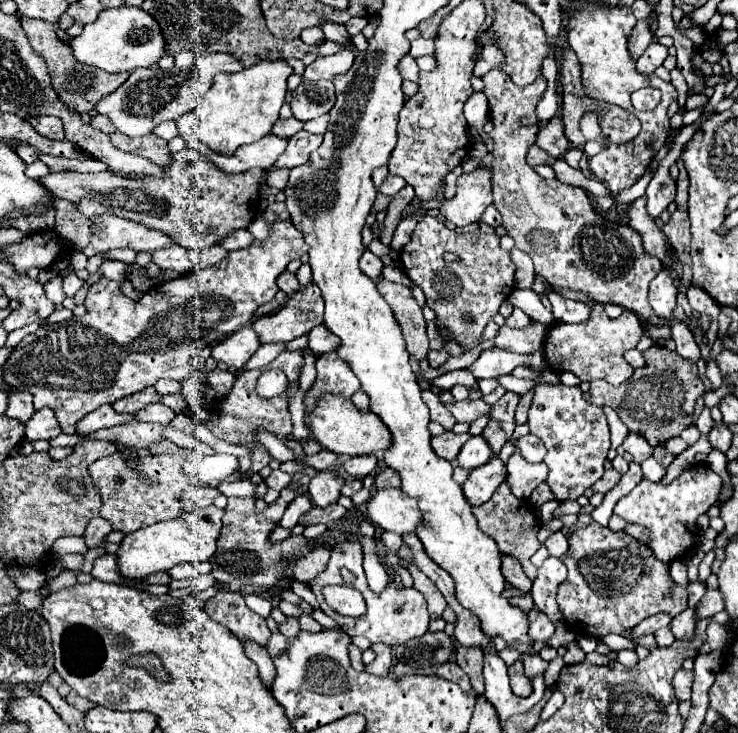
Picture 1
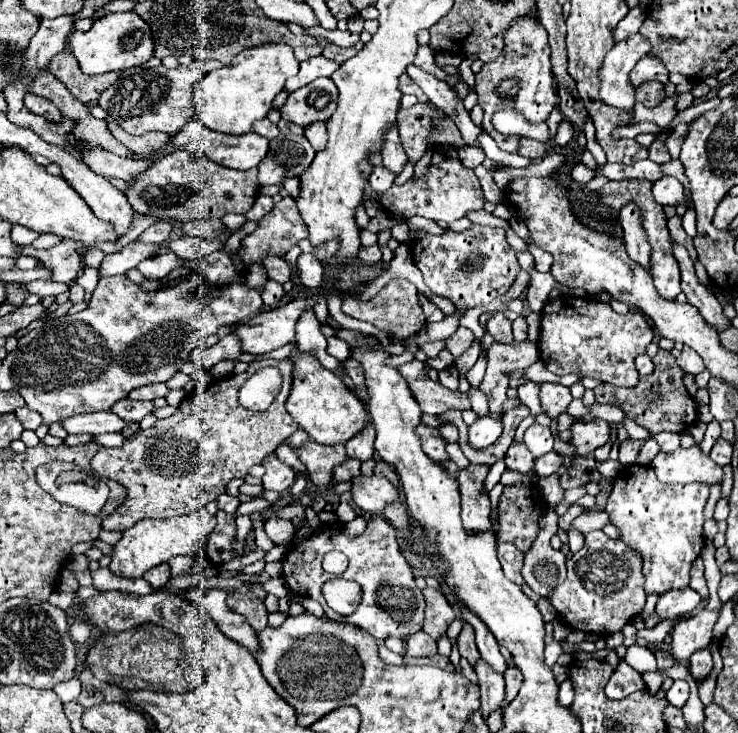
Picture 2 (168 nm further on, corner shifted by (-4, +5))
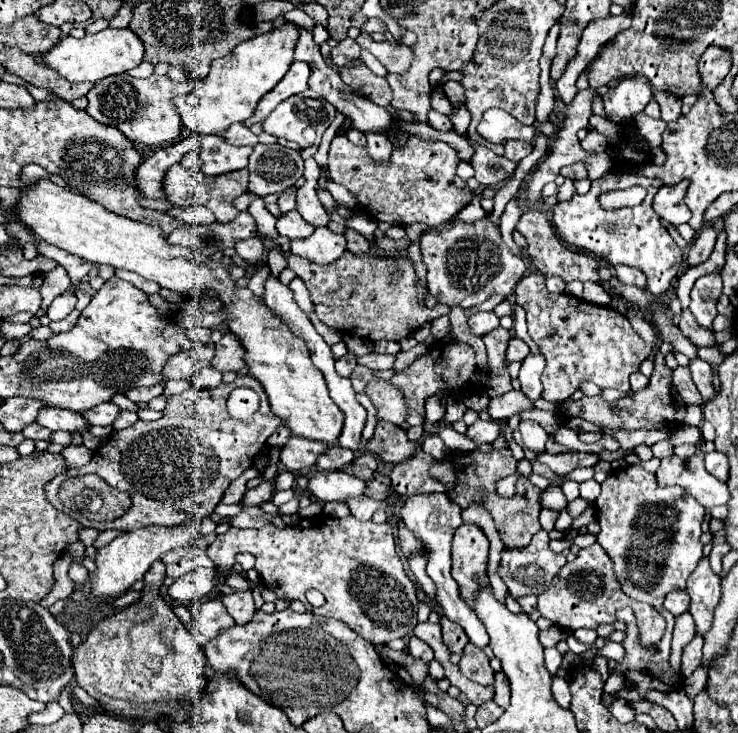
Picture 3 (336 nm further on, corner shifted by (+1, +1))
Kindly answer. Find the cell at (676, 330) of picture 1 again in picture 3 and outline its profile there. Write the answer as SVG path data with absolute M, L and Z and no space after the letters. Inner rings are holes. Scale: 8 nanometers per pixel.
M675 368L673 370L673 386L677 388L677 392L681 394L681 398L687 402L687 404L703 404L701 396L699 396L699 390L695 388L695 382L691 378L691 372L689 368Z

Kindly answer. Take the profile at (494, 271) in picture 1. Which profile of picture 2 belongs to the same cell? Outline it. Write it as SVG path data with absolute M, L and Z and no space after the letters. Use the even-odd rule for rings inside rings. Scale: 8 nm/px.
M472 224L460 234L428 234L412 246L412 260L420 268L428 288L438 296L448 298L456 308L474 308L492 302L508 292L520 272L516 252L506 242L504 228L488 228L478 224Z

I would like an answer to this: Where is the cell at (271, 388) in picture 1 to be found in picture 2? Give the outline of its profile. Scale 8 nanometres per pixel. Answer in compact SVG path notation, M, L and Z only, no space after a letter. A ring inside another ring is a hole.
M262 368L252 374L238 392L240 406L252 412L264 412L282 388L282 378L276 368Z

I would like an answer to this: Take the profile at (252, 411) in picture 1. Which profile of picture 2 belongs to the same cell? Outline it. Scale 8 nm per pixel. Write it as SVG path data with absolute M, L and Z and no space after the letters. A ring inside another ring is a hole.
M288 360L250 362L248 372L234 374L226 380L216 380L208 388L196 390L192 396L182 400L180 408L170 418L156 420L154 426L142 430L142 442L138 438L128 438L120 448L100 448L98 454L90 460L94 472L98 472L102 478L114 478L116 482L128 488L128 500L120 508L116 508L110 516L104 518L104 528L124 532L144 518L174 518L174 516L196 512L204 508L208 502L216 500L232 478L244 478L250 466L262 464L262 460L268 454L272 454L282 444L284 438L288 438L292 432L298 430L298 424L284 408L290 388L292 388L292 364ZM264 366L278 368L284 378L284 384L280 394L276 396L276 400L266 412L250 412L238 404L236 394L244 384L244 380Z

